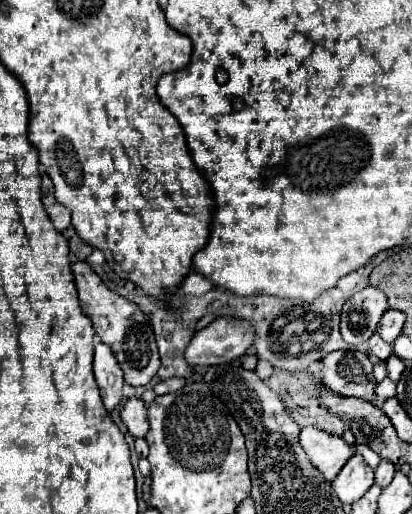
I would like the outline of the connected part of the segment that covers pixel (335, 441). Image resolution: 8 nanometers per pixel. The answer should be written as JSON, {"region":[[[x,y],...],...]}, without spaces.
{"region":[[[303,428],[299,442],[311,464],[323,472],[325,480],[333,480],[345,462],[355,454],[355,446],[347,444],[341,436],[331,436],[317,428]]]}

